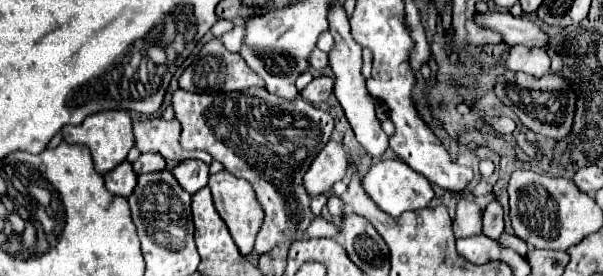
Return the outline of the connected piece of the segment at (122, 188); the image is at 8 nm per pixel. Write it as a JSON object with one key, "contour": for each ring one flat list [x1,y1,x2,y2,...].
{"contour":[[127,160,119,164,117,168,113,168,111,172,107,172,103,178,105,178,105,186,109,192,117,196,125,196,125,198,135,190,135,184,137,184,137,174,133,172]]}

